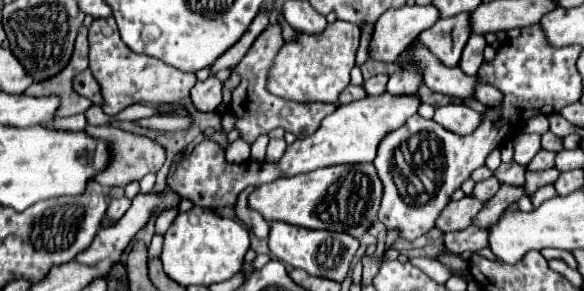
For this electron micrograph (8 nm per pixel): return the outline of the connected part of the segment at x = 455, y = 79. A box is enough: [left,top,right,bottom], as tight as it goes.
[413,42,481,98]

